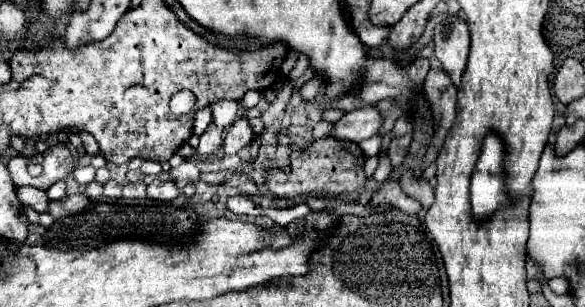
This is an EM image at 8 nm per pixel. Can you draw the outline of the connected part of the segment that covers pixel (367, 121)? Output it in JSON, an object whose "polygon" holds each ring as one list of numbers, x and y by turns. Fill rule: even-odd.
{"polygon":[[365,106,353,112,347,112,339,122,333,124,331,138,349,140,359,144,361,140,367,140,377,134,381,126,381,114,373,106]]}

